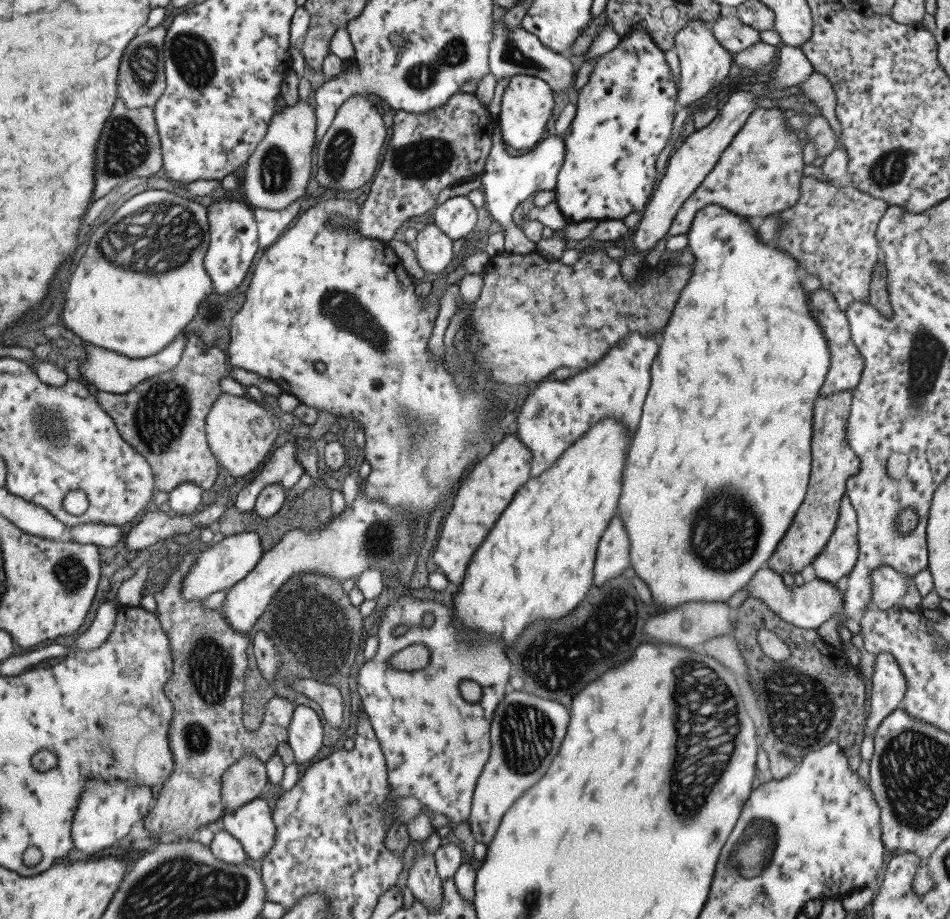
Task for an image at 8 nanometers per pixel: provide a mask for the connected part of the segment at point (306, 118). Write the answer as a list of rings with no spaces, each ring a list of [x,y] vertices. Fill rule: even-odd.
[[[298,98],[294,105],[276,110],[268,124],[266,136],[239,171],[248,205],[256,209],[280,211],[303,199],[312,178],[316,130],[317,118],[308,100]]]

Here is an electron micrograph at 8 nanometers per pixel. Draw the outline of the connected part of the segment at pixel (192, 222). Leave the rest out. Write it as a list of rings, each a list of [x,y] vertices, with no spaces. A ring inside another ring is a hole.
[[[166,190],[136,194],[92,234],[88,248],[68,282],[66,302],[60,314],[66,328],[86,343],[129,357],[158,354],[185,333],[202,300],[214,292],[210,276],[204,270],[204,255],[209,244],[208,210],[202,204]],[[158,222],[164,224],[164,232],[170,238],[158,238]]]

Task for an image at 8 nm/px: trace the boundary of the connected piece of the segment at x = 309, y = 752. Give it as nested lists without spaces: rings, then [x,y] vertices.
[[[298,705],[293,711],[287,730],[287,743],[291,746],[297,763],[312,760],[324,746],[322,725],[318,714],[308,706]]]

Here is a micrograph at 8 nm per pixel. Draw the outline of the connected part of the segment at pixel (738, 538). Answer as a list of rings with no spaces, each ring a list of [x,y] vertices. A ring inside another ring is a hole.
[[[708,204],[696,213],[687,236],[687,249],[696,258],[692,275],[660,333],[659,351],[652,363],[651,384],[643,404],[642,418],[633,434],[624,464],[617,513],[630,538],[630,567],[646,581],[654,602],[660,604],[658,608],[666,609],[690,601],[725,602],[738,590],[744,589],[756,571],[768,564],[807,493],[812,468],[814,404],[832,362],[824,331],[809,308],[809,293],[800,282],[798,259],[788,251],[763,244],[748,217],[732,213],[718,204]]]

